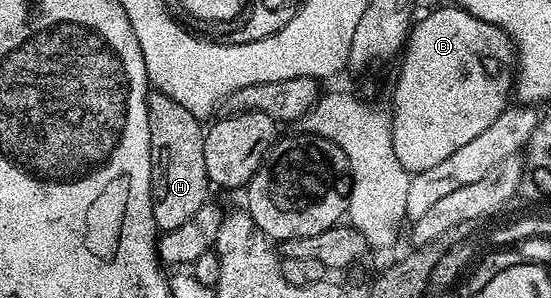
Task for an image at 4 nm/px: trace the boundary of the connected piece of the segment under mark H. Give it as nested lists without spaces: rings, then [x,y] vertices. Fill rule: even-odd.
[[[157,90],[151,91],[148,97],[148,126],[152,146],[152,214],[156,218],[159,233],[164,233],[176,230],[176,226],[188,222],[188,218],[192,218],[192,214],[196,214],[196,210],[200,210],[200,206],[207,203],[209,196],[206,195],[212,191],[212,185],[208,170],[204,170],[206,134],[203,121],[199,117],[188,114],[188,110],[180,106],[180,102],[172,102],[172,98]]]

